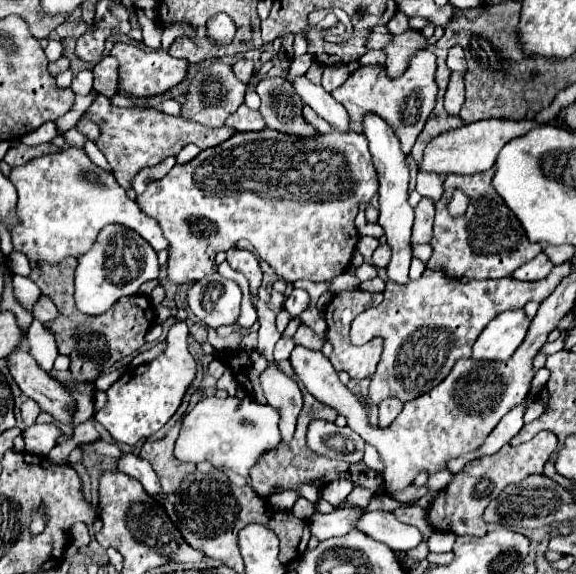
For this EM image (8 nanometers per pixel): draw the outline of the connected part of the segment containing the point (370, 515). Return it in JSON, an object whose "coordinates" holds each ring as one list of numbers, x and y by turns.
{"coordinates":[[363,511,355,521,355,529,385,543,393,551,409,551,409,543,420,543,423,539,417,527,397,521,389,511]]}

